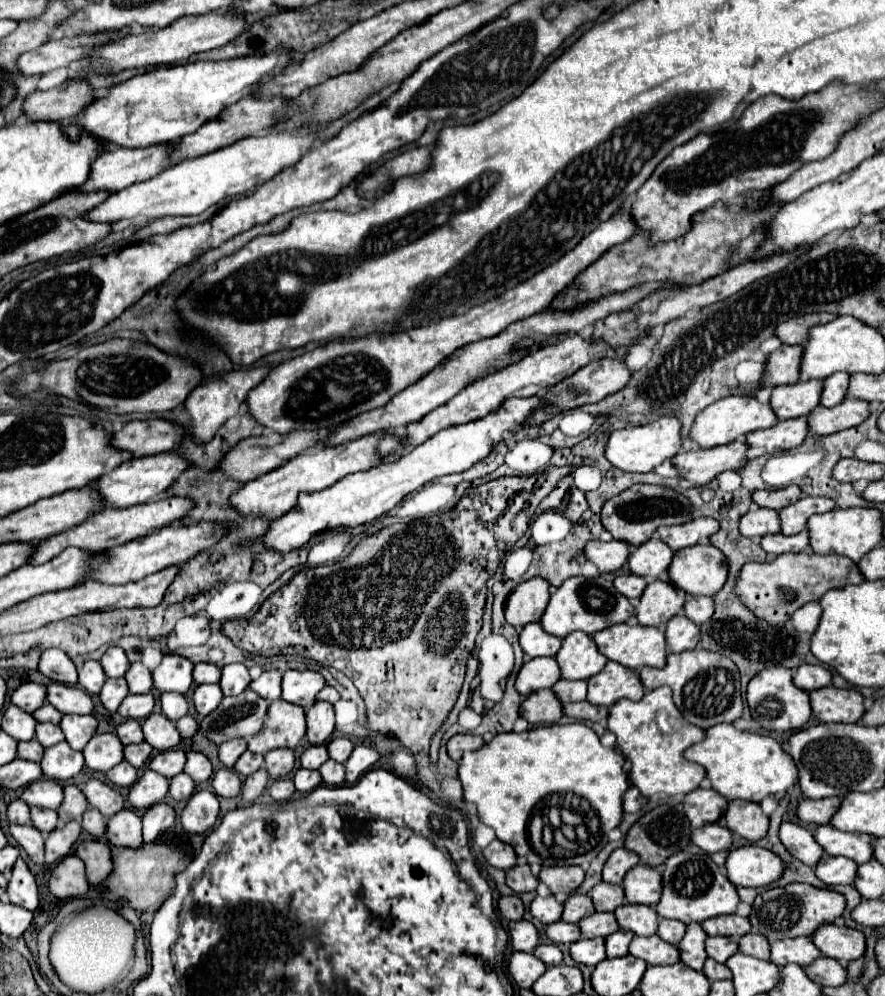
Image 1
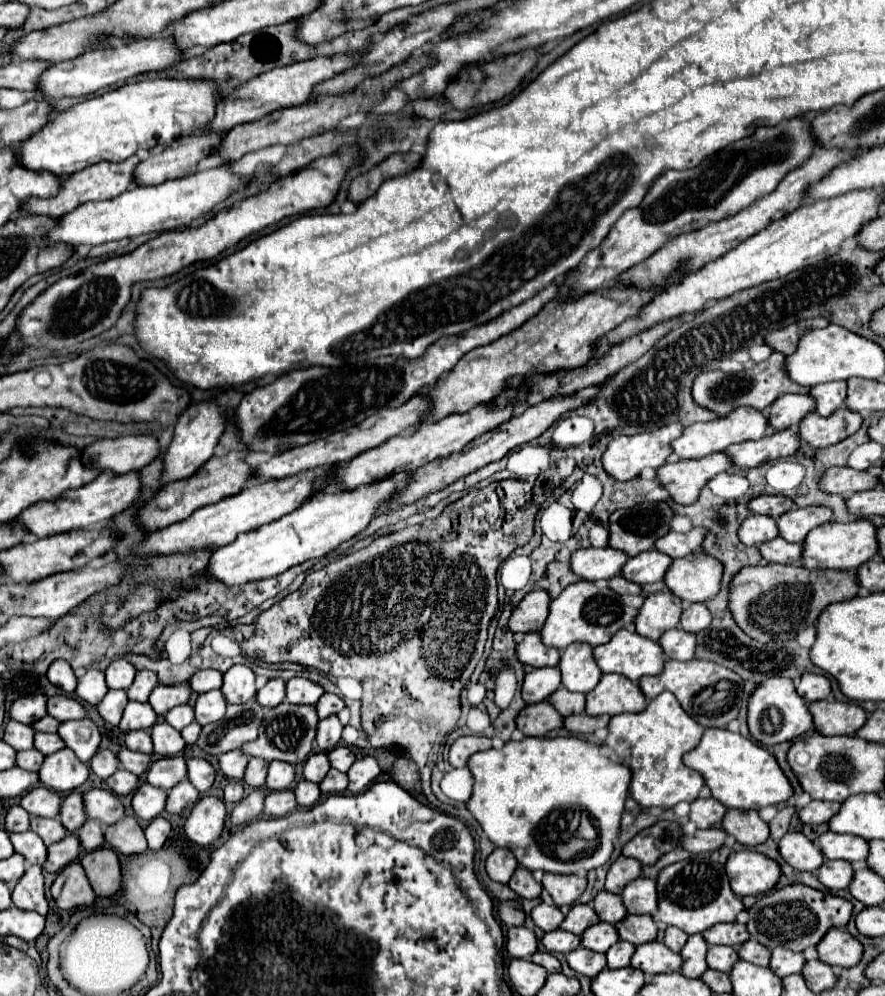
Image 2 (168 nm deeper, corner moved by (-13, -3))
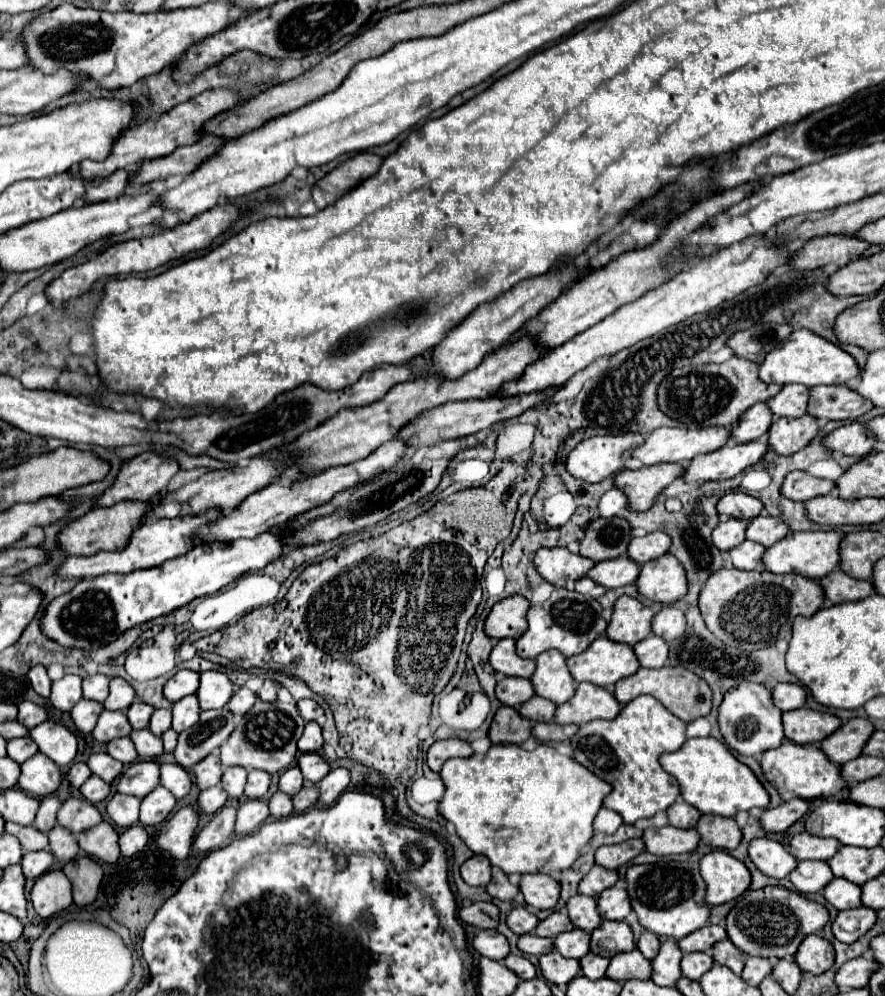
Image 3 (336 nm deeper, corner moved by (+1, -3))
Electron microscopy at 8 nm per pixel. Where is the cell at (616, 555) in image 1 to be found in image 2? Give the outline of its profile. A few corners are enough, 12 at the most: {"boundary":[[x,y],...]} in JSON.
{"boundary":[[610,547],[578,549],[572,571],[588,581],[620,575],[626,553]]}

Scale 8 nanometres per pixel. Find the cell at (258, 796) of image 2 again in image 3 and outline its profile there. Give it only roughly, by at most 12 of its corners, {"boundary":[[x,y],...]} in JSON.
{"boundary":[[224,807],[196,835],[192,855],[216,851],[234,831],[236,809]]}

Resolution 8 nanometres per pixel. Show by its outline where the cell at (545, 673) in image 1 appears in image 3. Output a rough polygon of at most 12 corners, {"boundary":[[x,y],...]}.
{"boundary":[[504,677],[496,685],[496,699],[518,709],[534,697],[528,679]]}

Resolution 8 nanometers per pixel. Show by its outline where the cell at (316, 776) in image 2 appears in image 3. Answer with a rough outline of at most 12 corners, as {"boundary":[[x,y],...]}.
{"boundary":[[296,767],[280,775],[278,791],[294,797],[302,789],[302,773]]}

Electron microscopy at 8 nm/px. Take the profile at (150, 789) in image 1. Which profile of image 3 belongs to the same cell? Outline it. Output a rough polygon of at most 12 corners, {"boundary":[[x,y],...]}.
{"boundary":[[118,795],[106,805],[118,827],[138,823],[138,797]]}

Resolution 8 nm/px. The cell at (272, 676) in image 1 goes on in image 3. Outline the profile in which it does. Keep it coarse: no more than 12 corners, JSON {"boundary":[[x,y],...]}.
{"boundary":[[242,687],[228,701],[234,715],[244,713],[256,703],[254,691]]}

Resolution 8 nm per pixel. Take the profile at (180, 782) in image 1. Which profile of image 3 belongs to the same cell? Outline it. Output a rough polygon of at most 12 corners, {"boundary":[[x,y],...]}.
{"boundary":[[162,785],[140,803],[140,825],[160,825],[176,799]]}

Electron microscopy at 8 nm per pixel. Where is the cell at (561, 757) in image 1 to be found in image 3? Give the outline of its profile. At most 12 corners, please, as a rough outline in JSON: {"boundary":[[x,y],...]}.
{"boundary":[[540,743],[448,759],[438,813],[510,873],[572,867],[610,785]]}

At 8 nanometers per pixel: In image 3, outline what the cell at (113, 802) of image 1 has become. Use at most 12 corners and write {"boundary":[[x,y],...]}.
{"boundary":[[76,797],[64,801],[56,823],[74,835],[92,829],[102,815]]}

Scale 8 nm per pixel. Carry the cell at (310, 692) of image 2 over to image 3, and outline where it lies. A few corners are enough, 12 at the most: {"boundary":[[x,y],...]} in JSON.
{"boundary":[[266,679],[256,691],[262,701],[276,701],[280,689],[276,681]]}

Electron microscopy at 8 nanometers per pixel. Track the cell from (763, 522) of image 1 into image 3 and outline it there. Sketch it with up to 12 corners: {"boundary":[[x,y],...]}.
{"boundary":[[728,519],[712,531],[712,543],[730,551],[744,541],[748,521]]}

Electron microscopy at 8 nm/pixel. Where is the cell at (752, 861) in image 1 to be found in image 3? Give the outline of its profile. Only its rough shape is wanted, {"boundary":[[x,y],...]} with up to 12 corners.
{"boundary":[[726,851],[700,859],[708,907],[740,897],[750,871]]}

